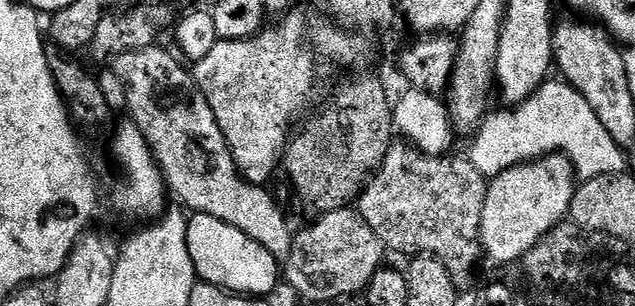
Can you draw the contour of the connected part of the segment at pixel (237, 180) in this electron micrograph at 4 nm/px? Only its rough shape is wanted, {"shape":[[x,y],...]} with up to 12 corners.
{"shape":[[159,45],[114,56],[172,196],[286,259],[294,232],[240,175],[195,77]]}

